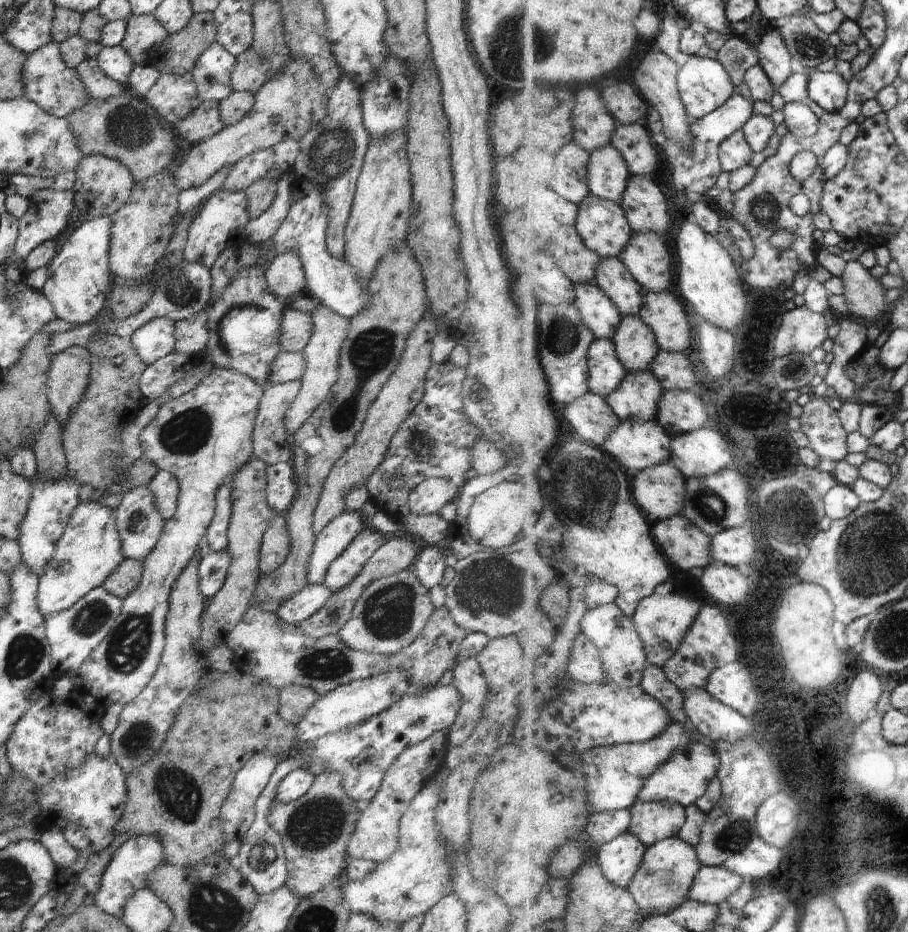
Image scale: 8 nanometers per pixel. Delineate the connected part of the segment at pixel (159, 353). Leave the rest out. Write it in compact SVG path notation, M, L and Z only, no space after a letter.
M166 316L146 322L130 336L134 350L146 366L174 351L174 322Z

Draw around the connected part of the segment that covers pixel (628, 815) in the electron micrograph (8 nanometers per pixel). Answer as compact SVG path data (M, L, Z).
M631 809L596 812L595 814L589 814L584 832L598 841L600 845L603 845L630 831L632 826L633 811Z

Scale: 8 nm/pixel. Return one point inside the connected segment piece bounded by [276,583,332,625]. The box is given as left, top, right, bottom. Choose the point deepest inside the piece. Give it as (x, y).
(311, 598)

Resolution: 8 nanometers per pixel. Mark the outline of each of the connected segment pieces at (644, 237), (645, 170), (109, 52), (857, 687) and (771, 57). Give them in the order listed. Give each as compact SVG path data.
M635 233L620 258L647 292L668 292L672 288L672 254L660 234Z
M640 123L620 124L614 133L613 144L624 154L635 176L650 176L658 168L660 156L650 133Z
M122 46L104 47L95 57L100 70L108 78L112 78L124 86L129 84L129 76L135 63Z
M864 670L862 674L858 674L850 688L850 716L858 726L864 724L876 710L882 692L884 684L880 676L876 676L876 672Z
M779 29L765 34L758 46L761 57L761 65L767 70L775 88L779 90L792 78L793 56Z

